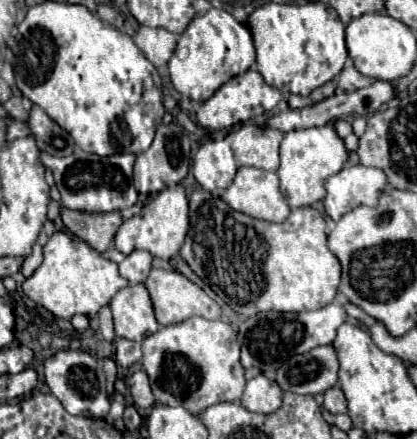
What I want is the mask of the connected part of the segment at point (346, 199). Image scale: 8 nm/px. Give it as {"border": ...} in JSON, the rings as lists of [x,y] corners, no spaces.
{"border":[[[347,165],[337,175],[331,175],[325,181],[325,211],[333,221],[339,221],[345,213],[353,211],[359,205],[375,207],[385,187],[387,175],[381,169],[365,165]]]}

